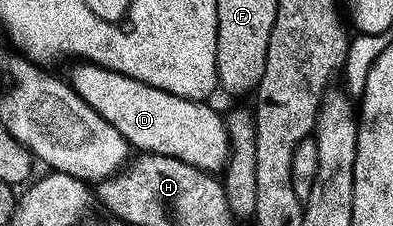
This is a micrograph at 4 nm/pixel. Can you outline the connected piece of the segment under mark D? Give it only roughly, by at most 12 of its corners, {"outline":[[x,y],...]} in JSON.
{"outline":[[78,62],[76,95],[130,148],[217,173],[222,112]]}

